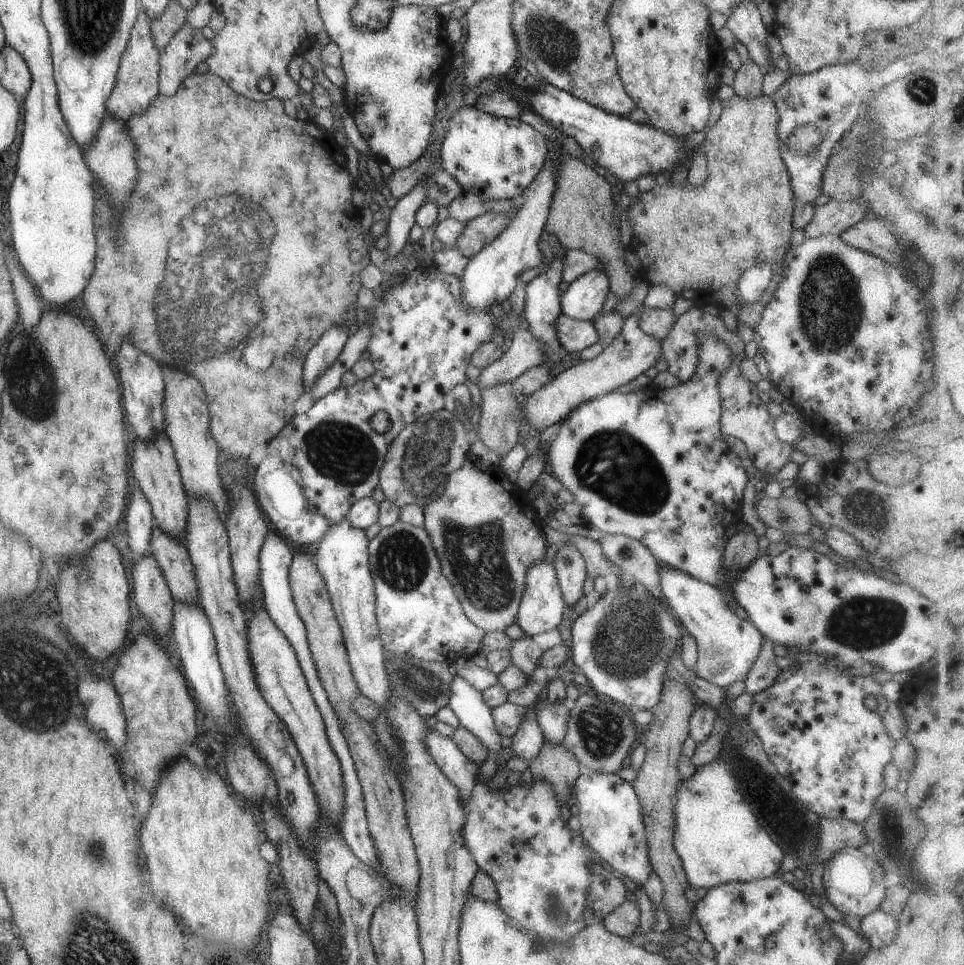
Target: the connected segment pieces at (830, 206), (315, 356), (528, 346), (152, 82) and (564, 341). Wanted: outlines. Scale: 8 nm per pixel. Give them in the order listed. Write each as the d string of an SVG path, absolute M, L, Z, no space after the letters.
M830 201L824 206L815 206L814 210L813 220L804 228L805 239L828 234L840 235L870 215L862 201Z
M341 325L327 329L307 353L302 375L306 390L338 359L348 341L348 330Z
M518 325L512 333L514 340L510 349L501 358L482 369L475 381L481 392L483 389L513 382L530 368L543 364L541 343L533 338L528 326Z
M144 9L139 13L132 28L128 45L122 54L114 91L106 100L107 114L118 121L128 121L136 114L143 114L159 95L159 54L152 39L151 20Z
M562 314L556 327L560 343L568 353L581 352L600 342L592 321L578 321Z

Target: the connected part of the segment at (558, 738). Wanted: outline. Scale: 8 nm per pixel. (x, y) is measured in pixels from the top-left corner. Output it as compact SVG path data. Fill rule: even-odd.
M546 704L537 712L537 724L544 736L545 743L560 745L567 734L570 710L563 704Z

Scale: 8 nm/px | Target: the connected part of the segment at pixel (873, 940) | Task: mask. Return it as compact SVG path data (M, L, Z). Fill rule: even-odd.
M877 909L861 919L860 932L868 938L873 949L884 949L894 942L898 928L899 921L896 917Z

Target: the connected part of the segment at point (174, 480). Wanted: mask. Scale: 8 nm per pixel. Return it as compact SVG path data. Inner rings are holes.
M160 432L154 440L136 439L131 460L131 472L136 478L138 488L152 507L155 524L160 526L168 536L183 540L186 538L186 522L188 522L188 496L184 490L178 463L171 440L165 432Z

